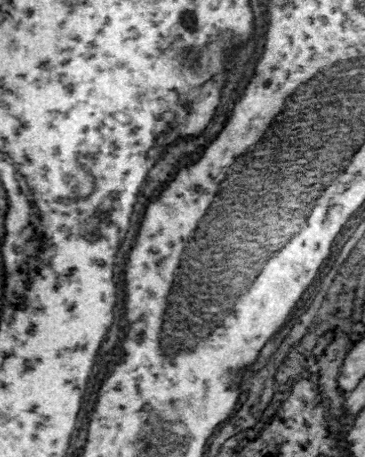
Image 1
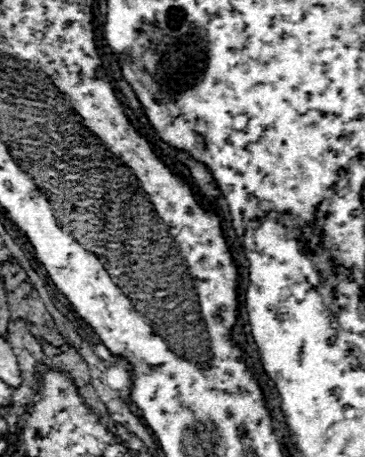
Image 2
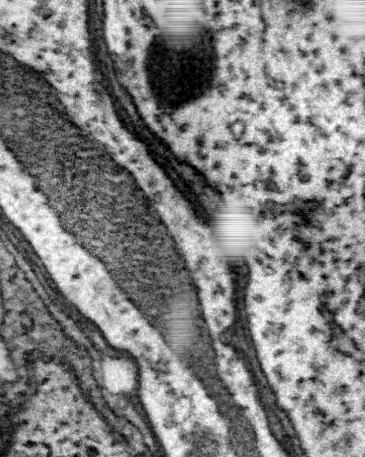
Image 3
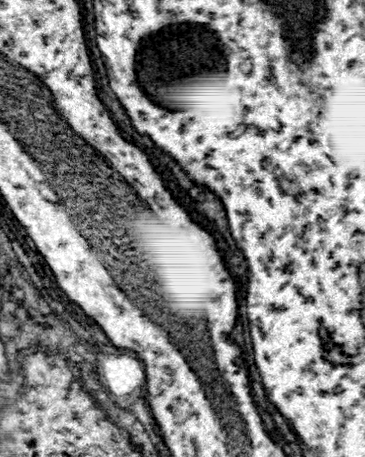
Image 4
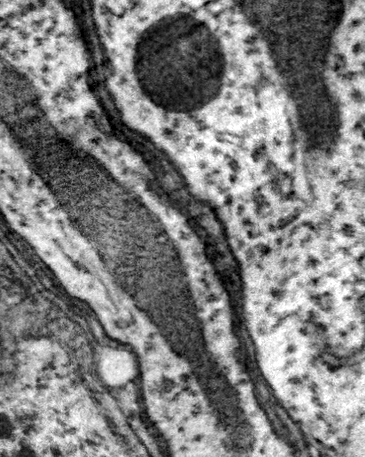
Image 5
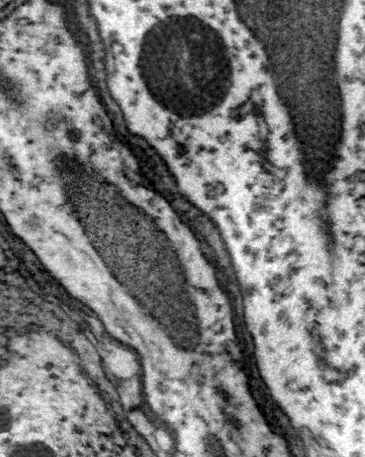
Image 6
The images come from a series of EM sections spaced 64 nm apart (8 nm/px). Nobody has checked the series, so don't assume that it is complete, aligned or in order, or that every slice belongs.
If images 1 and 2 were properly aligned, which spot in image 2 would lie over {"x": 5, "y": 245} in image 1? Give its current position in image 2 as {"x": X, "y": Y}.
{"x": 359, "y": 245}

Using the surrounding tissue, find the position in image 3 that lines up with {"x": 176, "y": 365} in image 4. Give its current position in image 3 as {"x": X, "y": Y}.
{"x": 173, "y": 364}

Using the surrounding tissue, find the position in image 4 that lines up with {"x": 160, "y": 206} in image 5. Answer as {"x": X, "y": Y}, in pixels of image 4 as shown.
{"x": 161, "y": 210}

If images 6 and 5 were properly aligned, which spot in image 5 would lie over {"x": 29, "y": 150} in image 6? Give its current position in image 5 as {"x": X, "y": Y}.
{"x": 25, "y": 151}

